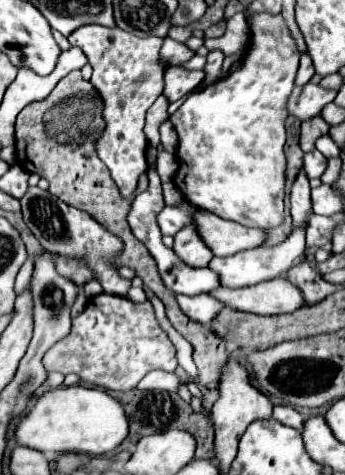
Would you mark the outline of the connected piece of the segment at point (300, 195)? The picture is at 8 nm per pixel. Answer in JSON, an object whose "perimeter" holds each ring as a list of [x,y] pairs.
{"perimeter":[[[299,170],[291,188],[291,214],[295,228],[311,216],[311,186],[309,178],[305,178],[305,170]]]}

